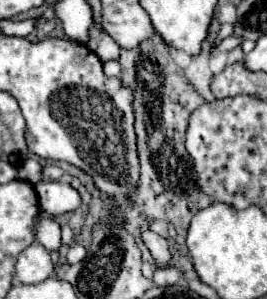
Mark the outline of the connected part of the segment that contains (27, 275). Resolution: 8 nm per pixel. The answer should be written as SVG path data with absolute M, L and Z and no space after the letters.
M39 243L27 247L17 259L17 277L21 283L41 283L53 273L55 265L51 261L51 253Z

